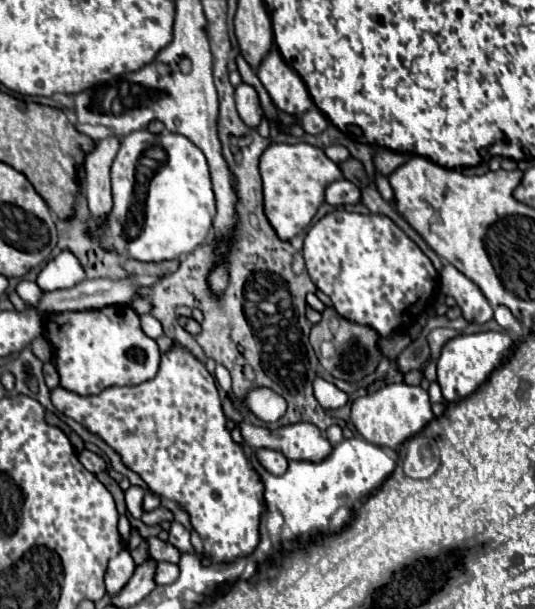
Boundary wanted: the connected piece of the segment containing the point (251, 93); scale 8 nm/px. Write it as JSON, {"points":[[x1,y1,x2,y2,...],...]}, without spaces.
{"points":[[241,83,235,89,235,103,237,103,237,113,243,119,243,123,257,129,259,123,261,123,261,117,263,117,257,91,253,87]]}

